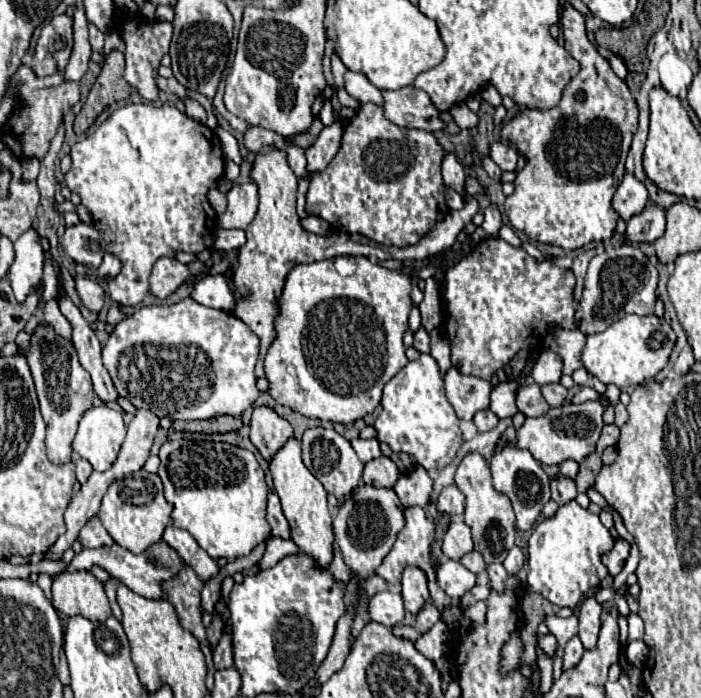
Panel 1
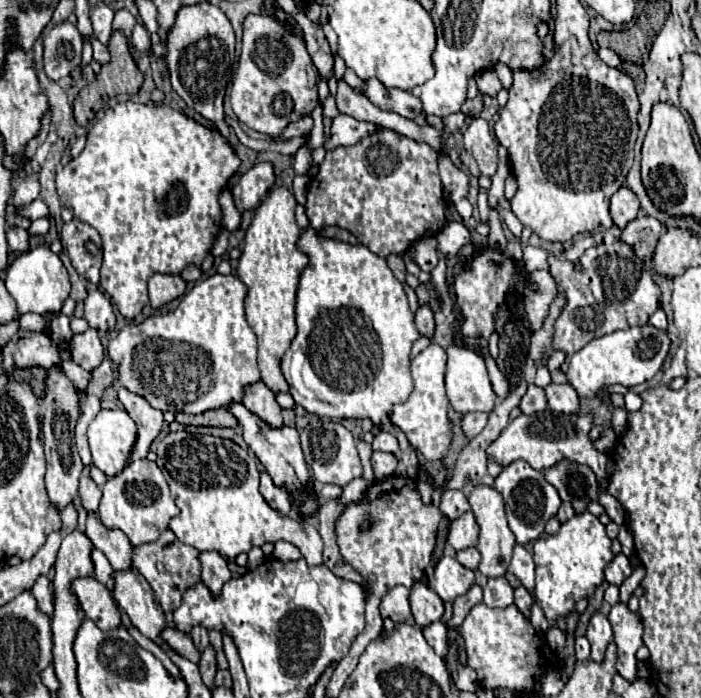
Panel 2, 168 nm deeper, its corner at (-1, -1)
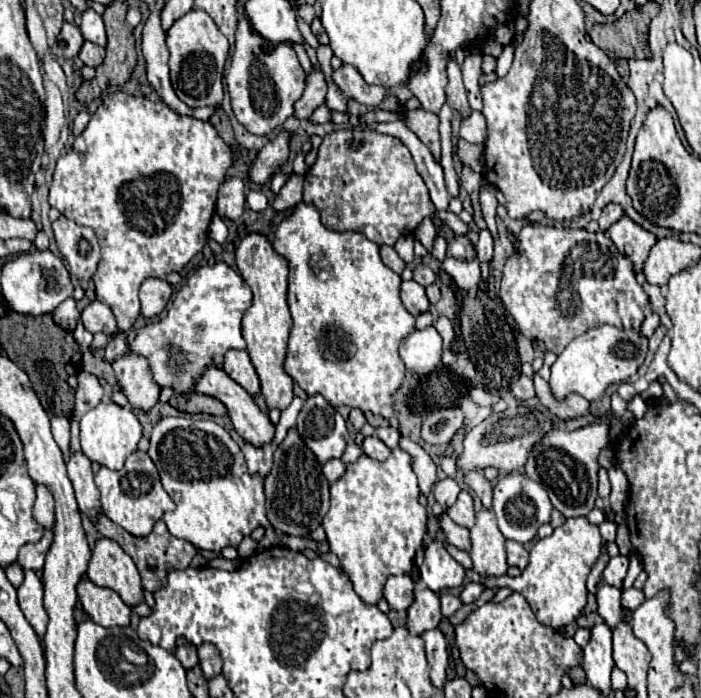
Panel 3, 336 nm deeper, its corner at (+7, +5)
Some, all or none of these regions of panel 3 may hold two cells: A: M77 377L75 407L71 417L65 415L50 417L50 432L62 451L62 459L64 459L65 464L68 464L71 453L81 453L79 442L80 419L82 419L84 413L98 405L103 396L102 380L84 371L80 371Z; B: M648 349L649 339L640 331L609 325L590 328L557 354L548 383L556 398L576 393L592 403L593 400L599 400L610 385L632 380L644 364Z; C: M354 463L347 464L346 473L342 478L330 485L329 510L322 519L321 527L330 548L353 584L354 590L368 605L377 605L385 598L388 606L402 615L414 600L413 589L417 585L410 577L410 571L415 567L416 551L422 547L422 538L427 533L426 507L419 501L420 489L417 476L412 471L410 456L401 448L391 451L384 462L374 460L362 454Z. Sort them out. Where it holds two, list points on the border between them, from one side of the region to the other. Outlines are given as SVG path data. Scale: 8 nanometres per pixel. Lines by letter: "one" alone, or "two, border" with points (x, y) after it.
A: two, border (70, 417), (68, 447), (71, 452)
B: one
C: two, border (409, 574), (403, 572), (390, 575), (383, 583), (383, 597)

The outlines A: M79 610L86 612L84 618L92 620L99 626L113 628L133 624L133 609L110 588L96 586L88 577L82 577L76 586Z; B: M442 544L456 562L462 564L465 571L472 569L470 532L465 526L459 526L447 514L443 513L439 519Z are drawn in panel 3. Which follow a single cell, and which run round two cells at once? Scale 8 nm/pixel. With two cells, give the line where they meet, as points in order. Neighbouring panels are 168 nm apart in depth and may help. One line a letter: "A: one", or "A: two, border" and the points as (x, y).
A: one
B: two, border (443, 535), (452, 545), (468, 552)

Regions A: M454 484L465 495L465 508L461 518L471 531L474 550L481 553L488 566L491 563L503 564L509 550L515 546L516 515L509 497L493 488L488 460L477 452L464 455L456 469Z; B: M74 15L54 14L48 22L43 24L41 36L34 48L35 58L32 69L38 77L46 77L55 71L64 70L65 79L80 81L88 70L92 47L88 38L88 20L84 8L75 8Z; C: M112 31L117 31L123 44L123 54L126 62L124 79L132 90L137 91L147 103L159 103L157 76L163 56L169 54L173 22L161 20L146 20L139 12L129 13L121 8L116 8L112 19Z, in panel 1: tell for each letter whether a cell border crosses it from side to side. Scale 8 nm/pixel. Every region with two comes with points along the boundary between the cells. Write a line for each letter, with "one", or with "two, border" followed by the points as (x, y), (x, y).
A: one
B: two, border (72, 17), (72, 48), (68, 61), (63, 67), (64, 69)
C: one

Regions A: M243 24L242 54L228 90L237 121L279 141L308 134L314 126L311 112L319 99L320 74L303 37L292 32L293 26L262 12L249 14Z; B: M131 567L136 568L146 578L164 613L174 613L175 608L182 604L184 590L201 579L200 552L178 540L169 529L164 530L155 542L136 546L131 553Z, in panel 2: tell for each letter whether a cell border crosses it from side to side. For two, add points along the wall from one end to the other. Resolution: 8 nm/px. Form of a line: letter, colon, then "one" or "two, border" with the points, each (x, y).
A: two, border (310, 114), (306, 113), (292, 121), (281, 132), (278, 139)
B: one

